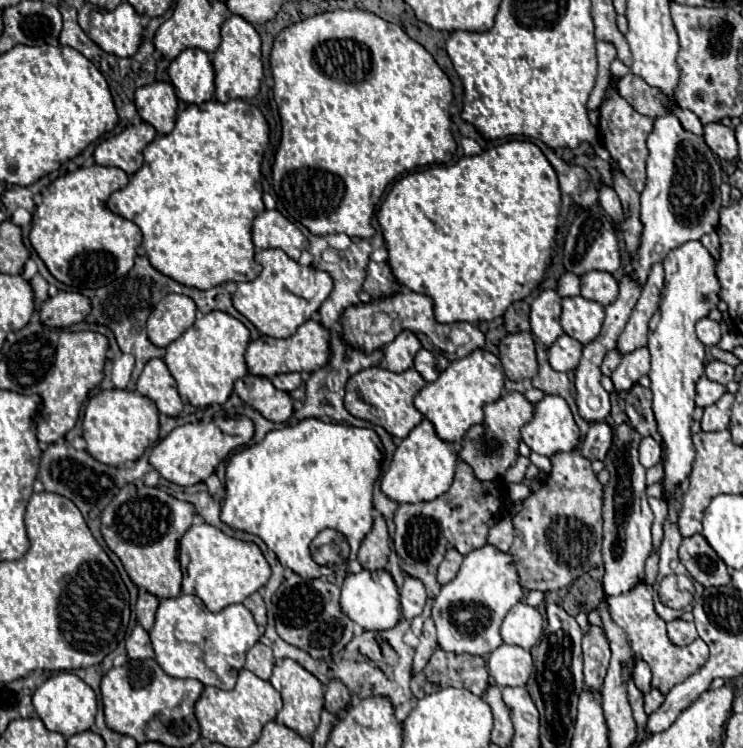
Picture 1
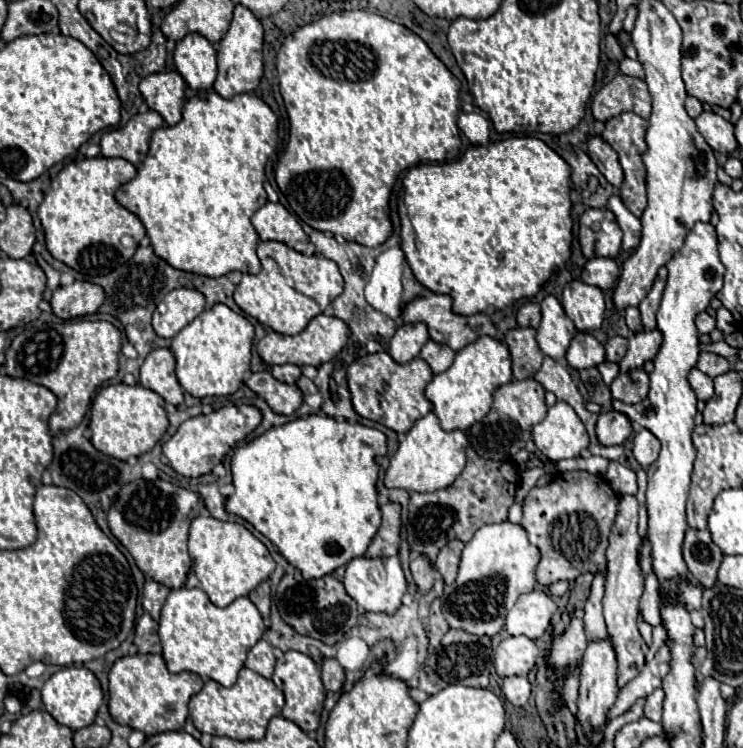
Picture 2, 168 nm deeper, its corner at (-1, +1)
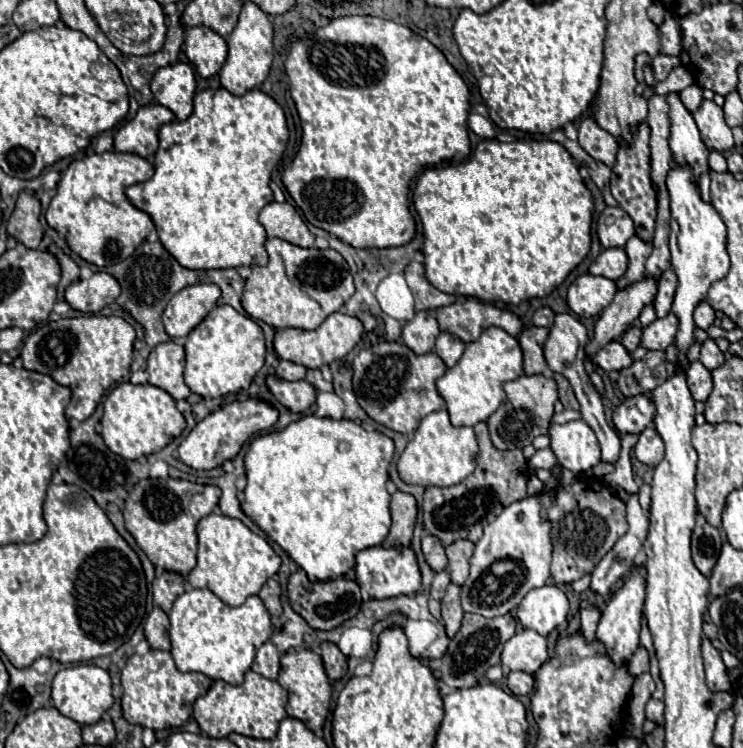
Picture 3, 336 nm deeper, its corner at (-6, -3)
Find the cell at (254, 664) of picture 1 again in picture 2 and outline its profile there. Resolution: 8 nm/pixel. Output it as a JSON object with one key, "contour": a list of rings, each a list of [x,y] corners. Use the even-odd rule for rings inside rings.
{"contour":[[[259,641],[247,655],[245,667],[249,667],[251,671],[271,679],[273,675],[273,667],[275,667],[275,655],[273,655],[273,647],[267,641]]]}

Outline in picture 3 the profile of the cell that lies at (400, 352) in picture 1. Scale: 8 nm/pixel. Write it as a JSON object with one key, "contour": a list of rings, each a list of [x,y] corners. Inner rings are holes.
{"contour":[[[422,309],[414,315],[414,319],[410,319],[404,325],[402,339],[414,353],[428,353],[434,349],[438,333],[440,333],[440,329],[438,329],[438,321],[436,321],[436,313]]]}

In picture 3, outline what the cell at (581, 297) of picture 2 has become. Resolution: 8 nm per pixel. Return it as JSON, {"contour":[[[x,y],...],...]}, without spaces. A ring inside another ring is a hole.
{"contour":[[[580,275],[568,287],[568,307],[580,317],[596,317],[614,299],[616,283],[600,275]]]}

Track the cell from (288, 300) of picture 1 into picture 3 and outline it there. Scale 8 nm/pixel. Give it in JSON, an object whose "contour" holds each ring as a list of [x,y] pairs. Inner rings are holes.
{"contour":[[[268,239],[266,251],[270,255],[268,265],[264,265],[264,267],[254,265],[252,275],[246,279],[246,285],[244,285],[242,307],[246,309],[246,313],[252,319],[264,321],[264,323],[272,325],[274,329],[280,329],[280,327],[316,329],[330,313],[340,311],[344,307],[344,303],[354,295],[354,279],[350,275],[350,267],[338,251],[334,251],[334,249],[320,251],[316,247],[302,249],[284,239]]]}

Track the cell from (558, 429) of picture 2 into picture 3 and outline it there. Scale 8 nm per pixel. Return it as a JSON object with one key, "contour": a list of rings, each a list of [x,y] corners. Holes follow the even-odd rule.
{"contour":[[[582,421],[550,425],[550,449],[558,463],[574,473],[584,473],[600,463],[600,445],[594,431]]]}

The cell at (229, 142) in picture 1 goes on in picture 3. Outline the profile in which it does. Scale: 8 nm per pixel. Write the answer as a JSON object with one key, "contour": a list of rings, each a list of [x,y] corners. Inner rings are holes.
{"contour":[[[224,87],[218,89],[204,89],[198,91],[194,97],[194,111],[188,119],[184,121],[170,121],[160,129],[160,147],[154,155],[154,175],[138,185],[132,185],[126,189],[128,199],[142,209],[144,213],[148,213],[156,225],[156,231],[160,235],[162,245],[176,257],[176,261],[180,265],[184,265],[186,269],[228,269],[228,267],[240,267],[240,265],[266,265],[268,263],[268,253],[264,249],[264,241],[266,241],[266,231],[258,221],[258,213],[260,209],[272,201],[272,189],[270,189],[270,173],[272,169],[278,165],[282,153],[286,151],[286,143],[288,143],[288,127],[286,127],[286,117],[282,107],[264,91],[260,89],[250,89],[244,95],[232,95],[230,91],[226,91]]]}

